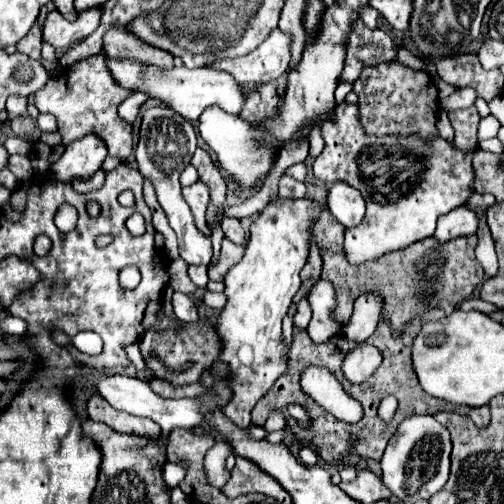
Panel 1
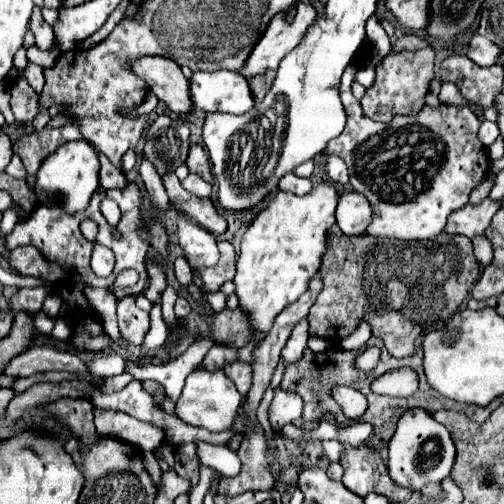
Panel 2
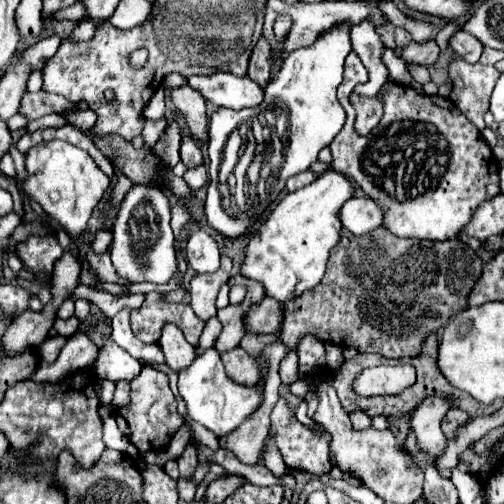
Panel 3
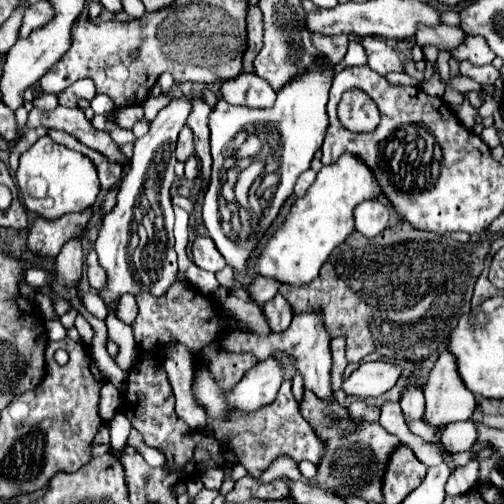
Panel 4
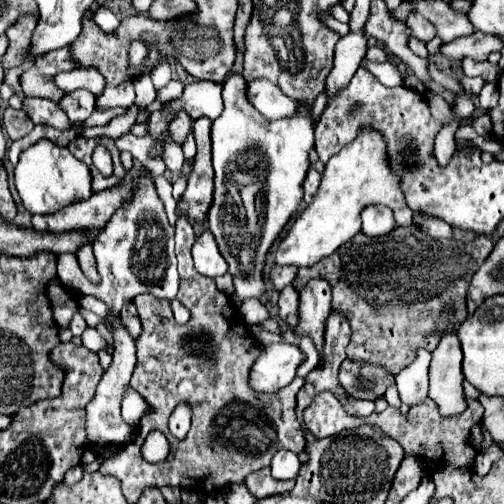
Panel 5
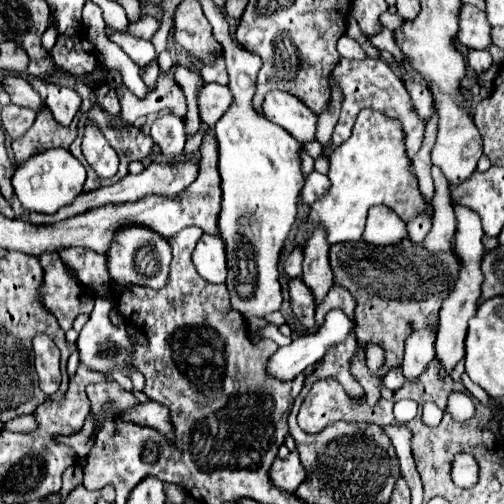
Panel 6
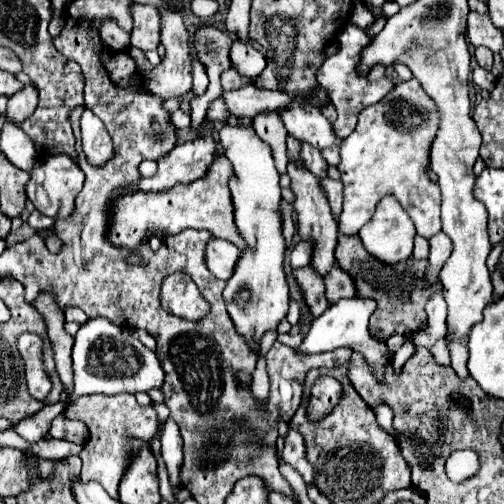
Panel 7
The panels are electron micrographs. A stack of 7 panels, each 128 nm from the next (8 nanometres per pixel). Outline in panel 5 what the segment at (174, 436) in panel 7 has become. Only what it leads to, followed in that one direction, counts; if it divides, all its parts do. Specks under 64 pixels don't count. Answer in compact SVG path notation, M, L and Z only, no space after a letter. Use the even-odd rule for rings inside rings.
M126 388L124 392L124 400L122 400L122 418L128 422L128 424L138 424L140 422L140 416L148 412L148 406L144 404L144 398L134 390L134 388Z

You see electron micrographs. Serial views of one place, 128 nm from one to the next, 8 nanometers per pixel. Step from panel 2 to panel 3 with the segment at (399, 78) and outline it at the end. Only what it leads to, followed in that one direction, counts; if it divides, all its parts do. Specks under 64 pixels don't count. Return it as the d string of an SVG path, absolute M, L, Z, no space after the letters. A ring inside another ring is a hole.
M410 42L408 46L402 48L402 58L406 64L420 64L420 66L434 66L436 58L438 58L438 44L436 42L426 42L426 44L416 44ZM352 94L352 104L356 108L356 132L360 132L362 136L368 134L382 118L382 108L384 108L384 102L380 100L380 96L374 96L374 98L360 98L358 94Z

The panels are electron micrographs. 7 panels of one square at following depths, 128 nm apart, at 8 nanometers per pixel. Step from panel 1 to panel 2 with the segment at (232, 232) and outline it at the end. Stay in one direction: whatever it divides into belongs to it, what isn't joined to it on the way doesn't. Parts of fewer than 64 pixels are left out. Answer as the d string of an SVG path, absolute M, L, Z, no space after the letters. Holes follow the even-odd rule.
M168 174L162 178L164 188L172 200L172 204L182 210L186 216L190 216L196 224L200 224L202 228L210 230L212 234L220 236L228 230L228 222L224 220L222 214L218 214L218 210L214 208L212 200L208 198L196 198L190 192L186 192L180 184L180 180L176 178L176 174Z

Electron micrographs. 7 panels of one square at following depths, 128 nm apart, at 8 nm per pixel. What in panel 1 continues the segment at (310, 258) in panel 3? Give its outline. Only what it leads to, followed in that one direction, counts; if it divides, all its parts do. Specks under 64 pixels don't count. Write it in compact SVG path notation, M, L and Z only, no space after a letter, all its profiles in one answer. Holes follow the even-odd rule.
M306 198L278 200L266 206L250 228L244 258L224 278L226 306L218 314L216 334L222 344L218 360L228 364L230 370L224 380L232 390L232 398L222 412L242 428L252 424L252 408L288 370L282 318L300 288L300 270L308 258L310 222L316 222L320 212L322 208Z

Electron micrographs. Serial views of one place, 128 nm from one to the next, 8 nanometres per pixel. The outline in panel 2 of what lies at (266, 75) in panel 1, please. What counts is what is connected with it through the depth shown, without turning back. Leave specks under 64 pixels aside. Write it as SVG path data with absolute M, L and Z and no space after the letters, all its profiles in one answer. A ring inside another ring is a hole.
M300 2L300 8L296 10L296 20L292 24L284 24L284 12L276 16L276 20L268 24L266 32L262 34L238 74L248 80L266 74L266 70L276 70L280 60L300 44L304 32L316 20L316 16L316 10L304 2Z

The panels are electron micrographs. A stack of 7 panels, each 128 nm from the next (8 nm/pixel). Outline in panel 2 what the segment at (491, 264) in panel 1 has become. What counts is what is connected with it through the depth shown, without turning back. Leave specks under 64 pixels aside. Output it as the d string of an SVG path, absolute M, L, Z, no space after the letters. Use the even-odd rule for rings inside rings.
M488 173L480 185L478 185L470 194L469 202L473 205L481 203L486 197L488 197L491 188L494 185L495 175ZM476 236L472 239L473 252L476 260L486 268L490 266L493 260L493 249L490 241L486 236Z

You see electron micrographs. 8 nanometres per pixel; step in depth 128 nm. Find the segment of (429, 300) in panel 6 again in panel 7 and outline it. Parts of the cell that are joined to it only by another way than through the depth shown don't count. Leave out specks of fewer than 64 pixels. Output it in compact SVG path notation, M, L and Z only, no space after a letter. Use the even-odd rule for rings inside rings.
M338 236L338 246L336 246L334 256L336 256L336 264L352 276L352 280L356 284L356 296L376 300L376 310L370 316L370 324L368 324L368 332L376 340L386 342L394 334L418 330L426 324L424 306L434 292L442 290L440 280L436 280L434 284L424 282L428 260L408 258L398 264L382 264L378 258L370 256L364 250L358 236Z

